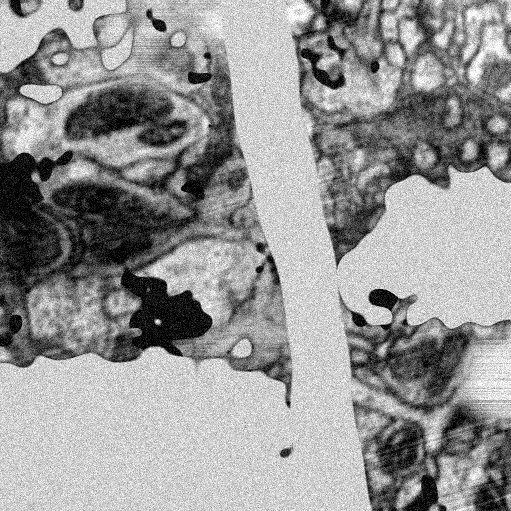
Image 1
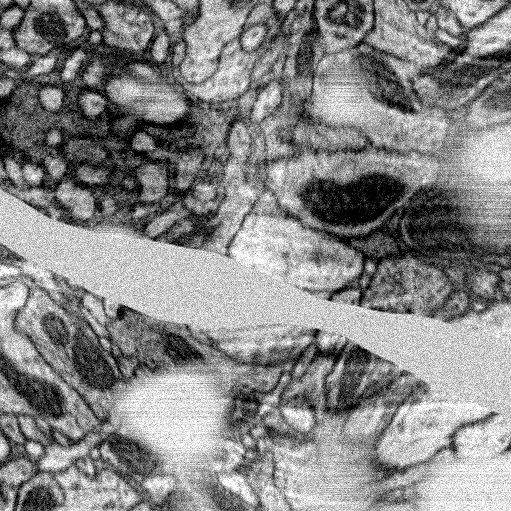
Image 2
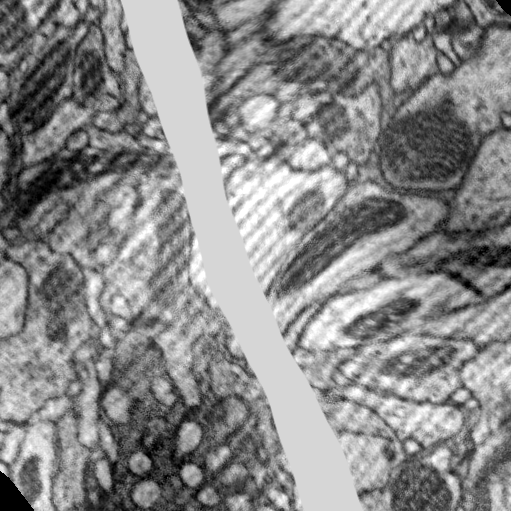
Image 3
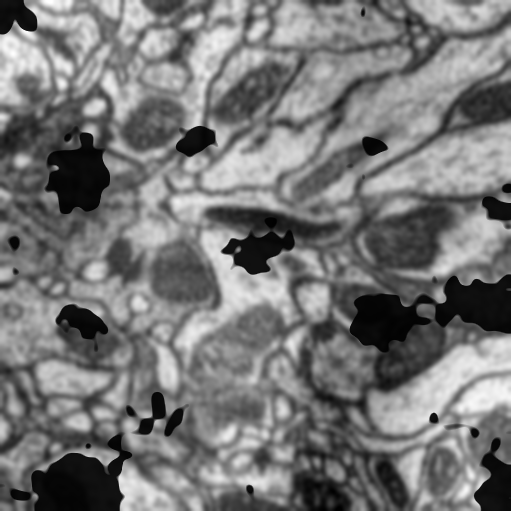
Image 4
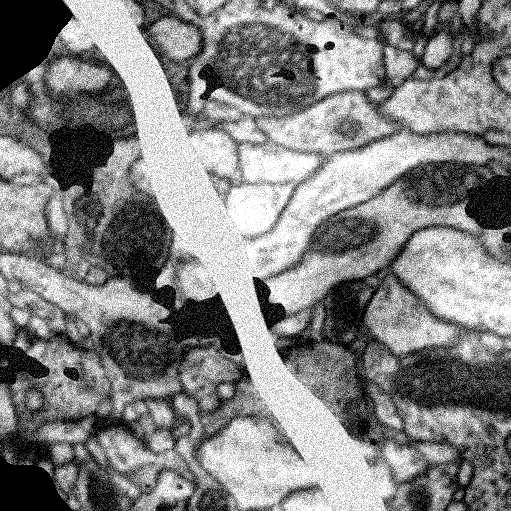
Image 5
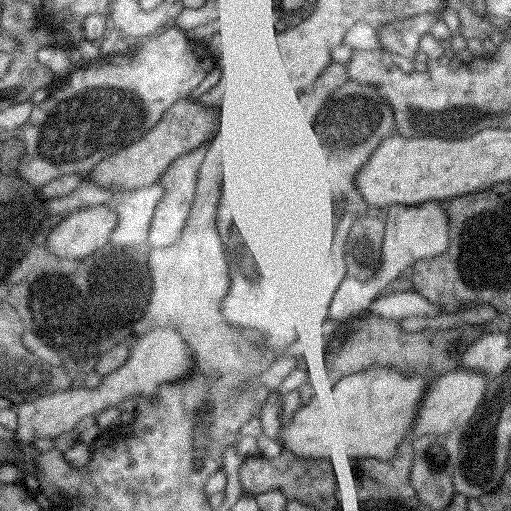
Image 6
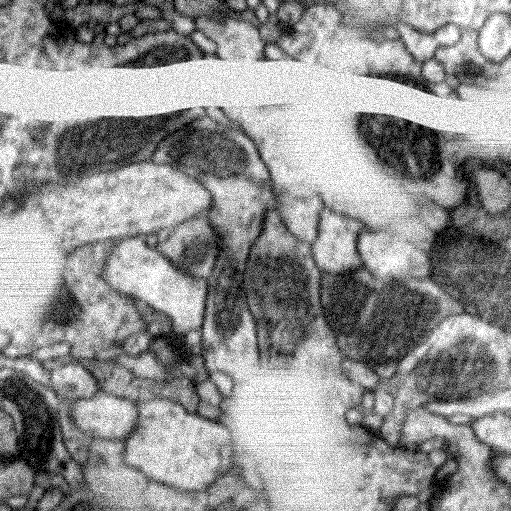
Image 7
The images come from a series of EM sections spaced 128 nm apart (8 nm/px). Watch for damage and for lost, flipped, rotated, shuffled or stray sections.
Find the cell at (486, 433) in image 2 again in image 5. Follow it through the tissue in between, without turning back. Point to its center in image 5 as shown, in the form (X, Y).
(305, 507)

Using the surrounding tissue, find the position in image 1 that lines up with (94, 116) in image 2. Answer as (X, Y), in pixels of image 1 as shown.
(452, 155)

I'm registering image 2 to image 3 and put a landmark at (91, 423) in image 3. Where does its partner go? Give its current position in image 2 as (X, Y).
(33, 198)

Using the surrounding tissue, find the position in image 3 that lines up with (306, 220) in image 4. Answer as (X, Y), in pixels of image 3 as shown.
(347, 241)

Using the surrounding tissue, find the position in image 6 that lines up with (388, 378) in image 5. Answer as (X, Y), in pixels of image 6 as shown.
(457, 282)

